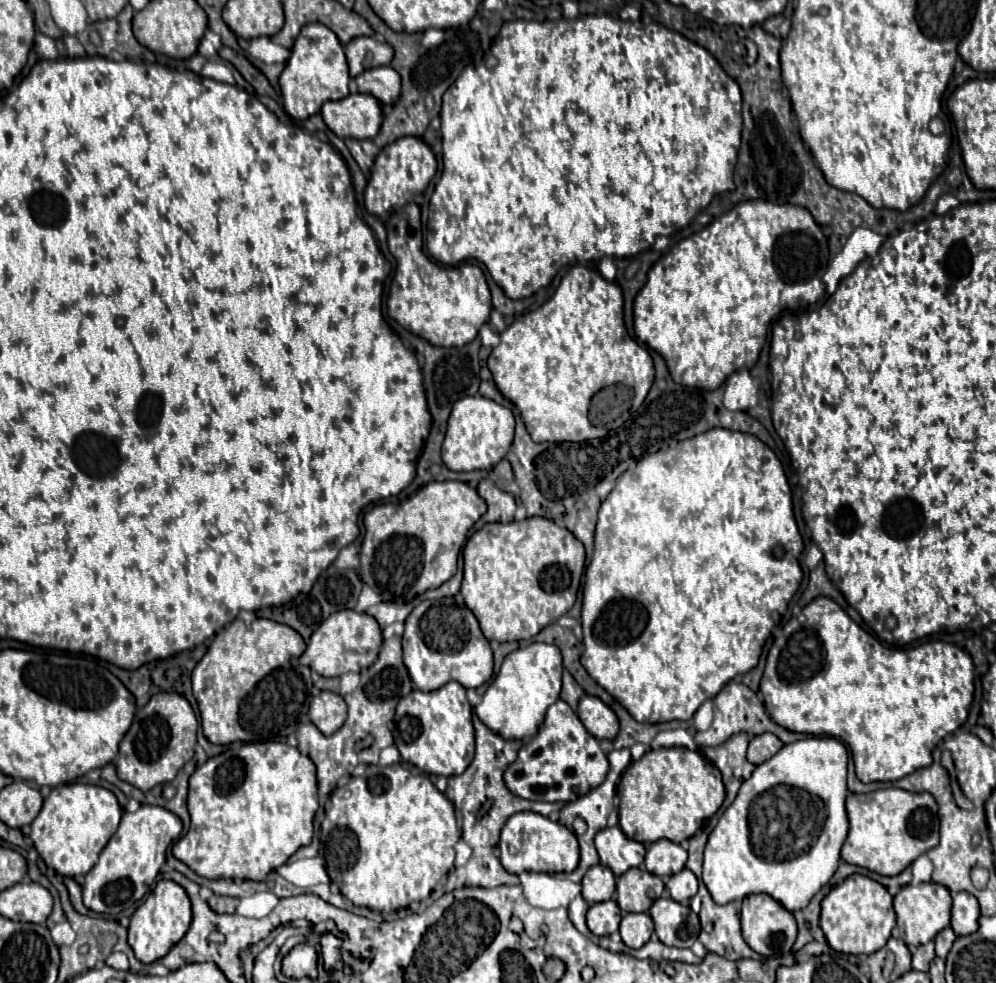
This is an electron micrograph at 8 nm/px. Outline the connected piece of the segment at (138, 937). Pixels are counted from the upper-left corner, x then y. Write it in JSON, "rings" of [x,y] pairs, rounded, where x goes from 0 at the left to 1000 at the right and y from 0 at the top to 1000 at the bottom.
{"rings":[[[162,894],[150,908],[146,919],[134,929],[130,939],[130,961],[142,980],[154,980],[170,969],[170,965],[182,957],[192,941],[192,917],[186,904],[176,896]]]}

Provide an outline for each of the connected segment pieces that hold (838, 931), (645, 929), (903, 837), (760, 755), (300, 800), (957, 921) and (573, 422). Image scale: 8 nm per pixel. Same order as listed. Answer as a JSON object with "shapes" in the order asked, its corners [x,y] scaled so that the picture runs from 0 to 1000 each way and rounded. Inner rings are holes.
{"shapes":[[[[868,890],[850,892],[846,898],[838,900],[834,908],[824,917],[824,945],[830,953],[830,959],[842,969],[879,969],[891,959],[899,943],[899,927],[895,917],[897,913],[885,898]]],[[[630,929],[623,937],[623,953],[630,963],[646,963],[656,949],[656,935],[650,929]]],[[[903,801],[893,803],[881,803],[877,807],[852,807],[850,809],[850,829],[852,829],[852,849],[844,864],[844,874],[868,882],[872,886],[885,888],[885,890],[901,890],[911,880],[915,880],[923,870],[931,868],[935,862],[943,858],[943,819],[935,807],[913,807]]],[[[766,746],[766,748],[758,748],[752,754],[752,764],[750,764],[750,772],[758,778],[774,772],[782,762],[786,760],[784,752],[776,746]]],[[[244,756],[212,770],[196,782],[190,790],[188,819],[192,827],[192,841],[186,851],[174,860],[174,870],[188,878],[198,890],[208,894],[242,892],[264,896],[270,886],[276,886],[300,862],[310,860],[314,854],[314,829],[320,821],[316,778],[310,770],[302,768],[298,760],[286,756]]],[[[959,908],[957,910],[957,929],[955,929],[955,943],[961,951],[973,951],[983,945],[983,919],[975,908]]],[[[585,270],[573,272],[551,306],[539,316],[527,318],[503,339],[503,349],[493,357],[489,373],[505,404],[521,416],[533,447],[539,451],[584,451],[592,448],[592,436],[617,434],[617,426],[630,428],[650,404],[658,379],[652,357],[642,351],[628,333],[623,292],[609,286],[599,274]]]]}

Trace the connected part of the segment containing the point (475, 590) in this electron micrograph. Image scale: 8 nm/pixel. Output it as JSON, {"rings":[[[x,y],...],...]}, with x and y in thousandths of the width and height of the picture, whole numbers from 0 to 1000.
{"rings":[[[531,526],[525,530],[485,534],[471,546],[465,557],[465,571],[463,605],[479,628],[485,646],[499,652],[521,652],[539,646],[575,617],[587,579],[587,556],[571,538],[557,534],[557,530]]]}

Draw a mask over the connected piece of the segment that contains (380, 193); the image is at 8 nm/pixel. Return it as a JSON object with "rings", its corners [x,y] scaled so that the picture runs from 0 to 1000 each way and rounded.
{"rings":[[[415,137],[401,139],[399,143],[387,148],[374,166],[365,195],[366,212],[370,217],[389,223],[397,211],[407,209],[431,188],[431,184],[437,178],[437,172],[439,172],[439,162],[433,150],[423,139],[415,139]]]}

